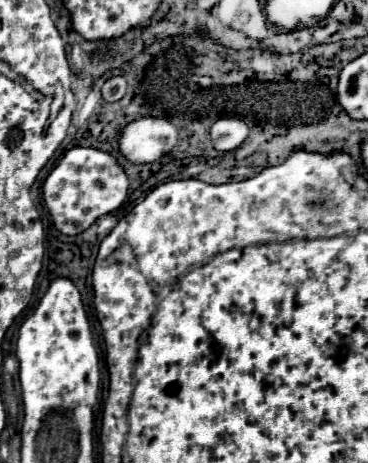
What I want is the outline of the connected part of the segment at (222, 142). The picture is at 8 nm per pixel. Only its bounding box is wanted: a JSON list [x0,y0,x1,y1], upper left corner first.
[211,119,249,151]

